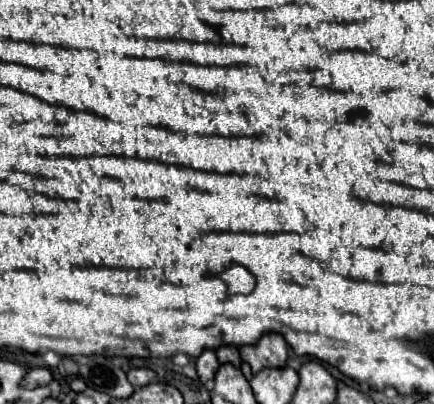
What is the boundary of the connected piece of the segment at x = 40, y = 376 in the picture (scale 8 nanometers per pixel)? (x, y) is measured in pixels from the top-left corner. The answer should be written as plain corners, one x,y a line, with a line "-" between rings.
29,368
27,376
21,382
21,388
37,388
37,386
47,386
53,380
51,372
47,368

